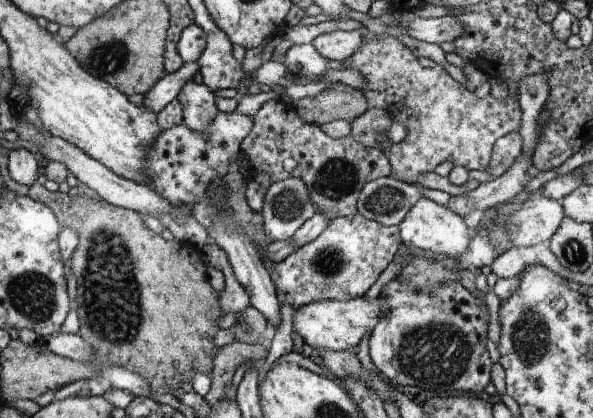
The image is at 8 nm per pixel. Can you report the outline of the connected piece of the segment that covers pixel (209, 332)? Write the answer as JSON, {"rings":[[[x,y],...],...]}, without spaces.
{"rings":[[[36,182],[29,188],[29,195],[49,205],[64,228],[71,227],[79,233],[79,244],[71,257],[71,269],[77,279],[75,303],[80,319],[78,334],[92,345],[99,357],[107,357],[113,366],[139,374],[148,382],[153,394],[174,394],[181,390],[183,383],[191,382],[197,373],[209,377],[213,375],[214,355],[217,353],[214,341],[217,331],[221,329],[219,319],[225,313],[220,304],[222,292],[215,291],[209,281],[205,281],[203,263],[199,271],[183,269],[183,245],[175,239],[165,240],[151,231],[136,211],[115,206],[107,200],[97,201],[81,190],[73,196],[60,190],[50,192]]]}

